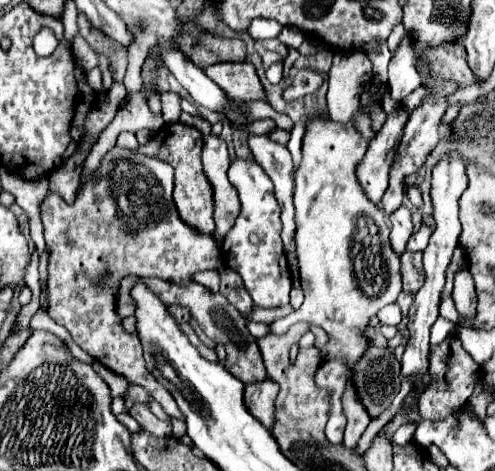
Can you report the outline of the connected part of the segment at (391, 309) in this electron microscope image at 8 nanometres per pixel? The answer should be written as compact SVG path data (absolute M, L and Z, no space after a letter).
M389 304L389 306L381 308L381 310L377 312L377 316L379 316L381 324L389 324L389 326L397 326L397 324L403 320L403 314L401 314L399 304Z

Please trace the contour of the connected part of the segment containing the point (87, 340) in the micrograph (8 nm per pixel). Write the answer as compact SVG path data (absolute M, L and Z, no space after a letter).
M115 146L105 154L101 168L81 188L73 204L65 204L57 194L49 194L41 204L41 220L45 226L45 242L49 248L49 288L47 288L49 316L57 324L65 326L73 336L73 342L81 346L89 356L99 360L103 366L109 366L109 370L113 370L115 374L125 376L131 384L143 386L163 406L165 414L185 420L173 396L147 370L143 360L143 346L139 344L139 334L125 332L121 318L117 316L115 304L115 292L123 276L145 274L157 276L171 284L187 286L193 282L191 276L195 272L223 266L221 250L215 244L215 240L211 240L209 234L189 228L189 224L181 220L171 192L173 168L169 164Z

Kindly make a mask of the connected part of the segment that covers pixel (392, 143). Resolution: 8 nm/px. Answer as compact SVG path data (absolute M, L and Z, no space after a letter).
M399 108L395 116L387 116L387 122L377 132L377 136L369 142L369 150L365 158L359 162L359 168L357 168L359 184L373 204L379 204L387 190L389 166L395 158L407 118L409 116L403 108Z

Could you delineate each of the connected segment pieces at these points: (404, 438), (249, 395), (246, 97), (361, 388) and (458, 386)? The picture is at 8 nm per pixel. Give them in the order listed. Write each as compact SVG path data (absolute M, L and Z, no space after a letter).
M411 422L411 424L403 424L403 426L391 436L391 442L393 442L393 444L407 444L407 442L413 438L415 428L417 428L415 422Z
M269 378L263 382L245 386L245 406L269 430L275 426L275 396L277 394L279 394L279 384L271 382Z
M219 62L203 70L233 100L241 102L265 100L263 86L255 74L253 64L249 62Z
M369 348L355 366L353 382L371 418L379 416L401 388L401 364L391 348Z
M451 334L441 344L431 348L429 376L431 376L431 384L419 398L419 414L423 420L435 422L435 420L443 420L443 418L451 416L453 412L457 412L467 402L467 398L473 394L475 382L479 380L479 366L465 352L457 334Z

